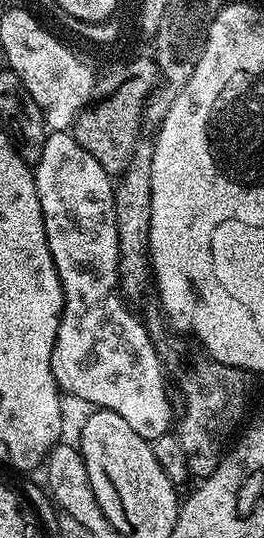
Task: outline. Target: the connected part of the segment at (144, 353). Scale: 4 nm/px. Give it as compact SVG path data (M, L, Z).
M50 130L46 134L43 157L39 157L33 180L43 209L51 261L55 261L55 273L59 273L59 285L63 289L61 320L51 353L51 371L58 388L66 396L74 395L85 403L93 403L89 405L94 408L119 413L119 417L123 417L123 421L127 421L139 437L152 441L170 434L175 423L175 411L173 415L165 393L167 372L144 322L129 312L130 304L120 295L117 285L119 229L115 225L114 180L68 130Z

